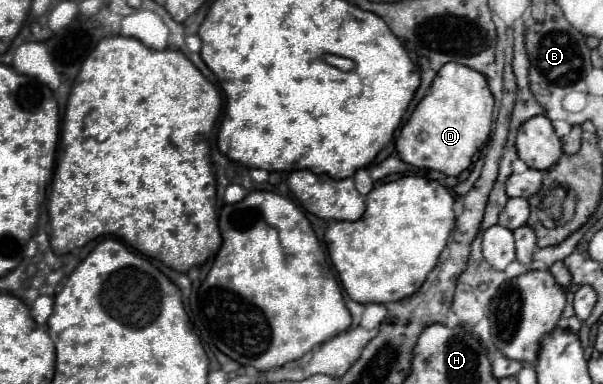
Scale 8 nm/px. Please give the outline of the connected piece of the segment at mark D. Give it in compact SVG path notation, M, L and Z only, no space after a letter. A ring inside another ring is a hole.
M446 63L432 81L428 95L412 111L396 139L396 151L402 161L418 169L436 169L458 177L472 163L474 153L488 141L492 129L494 97L486 77L460 63Z

